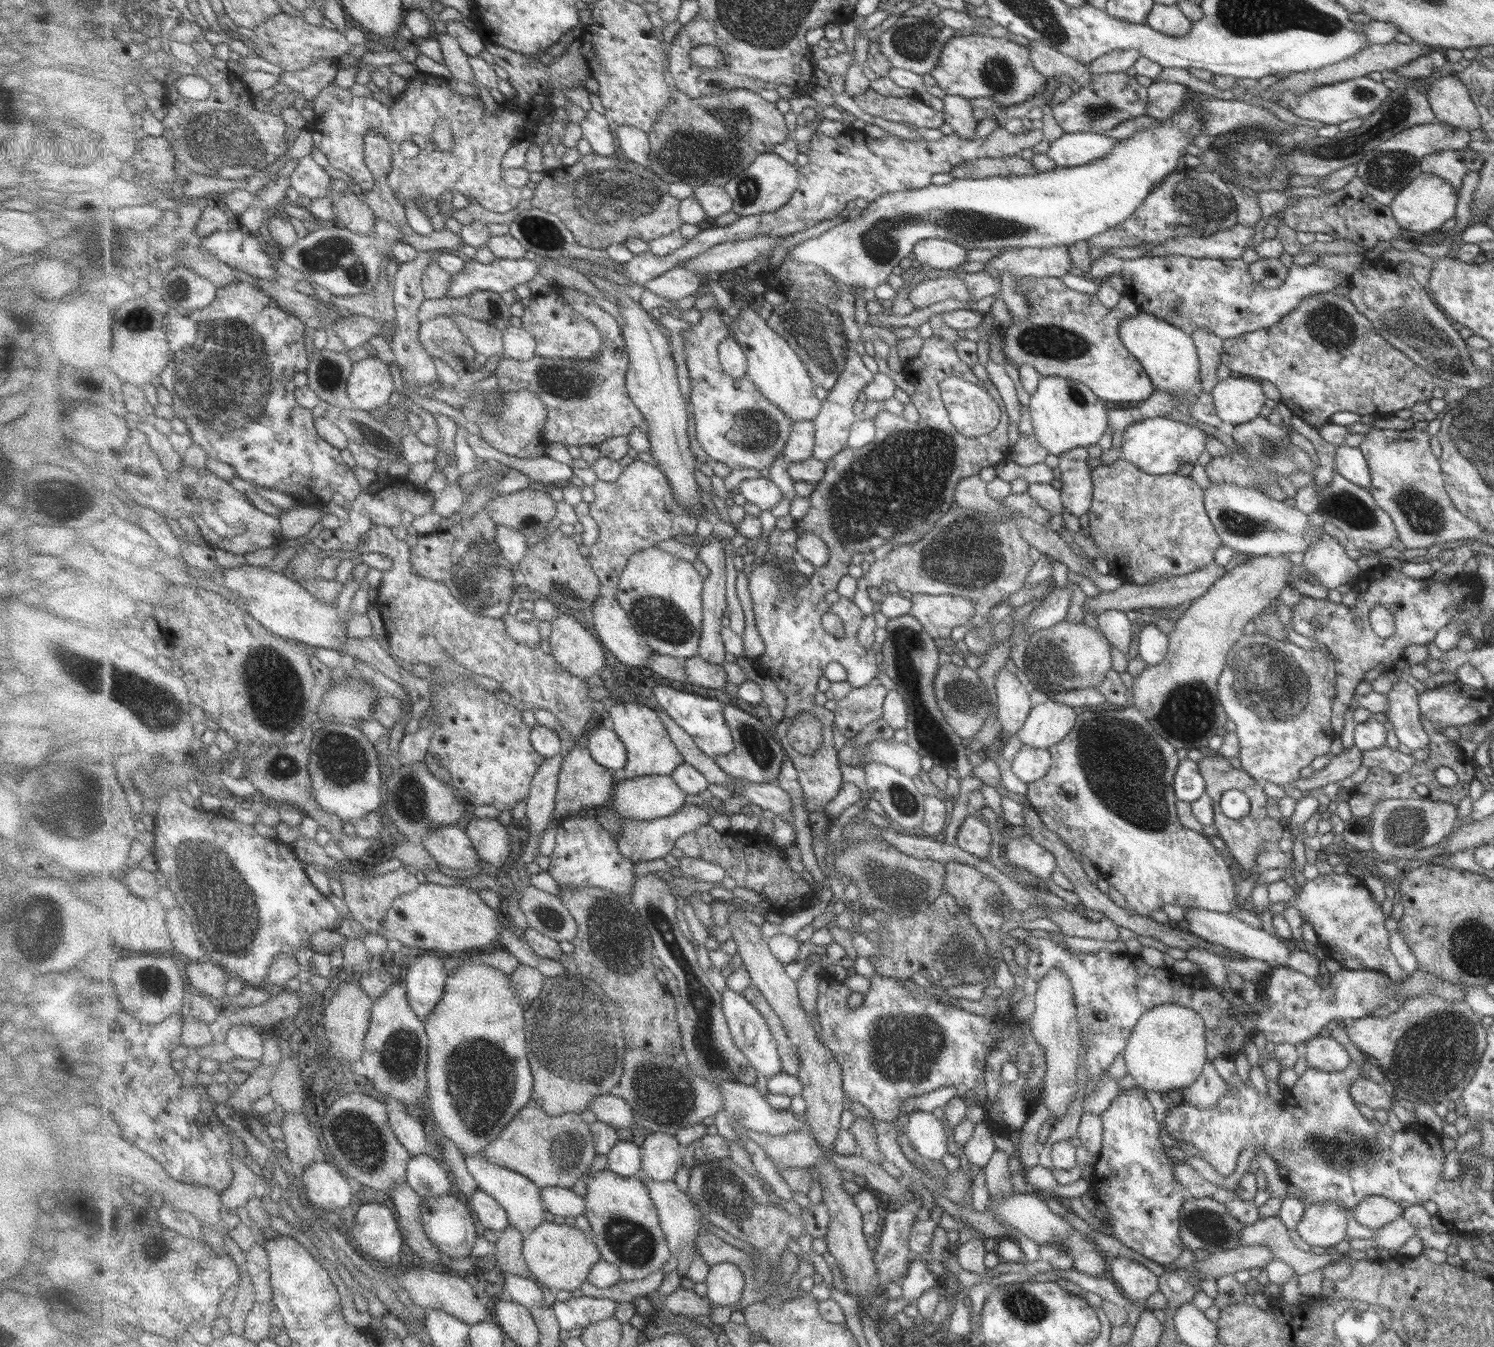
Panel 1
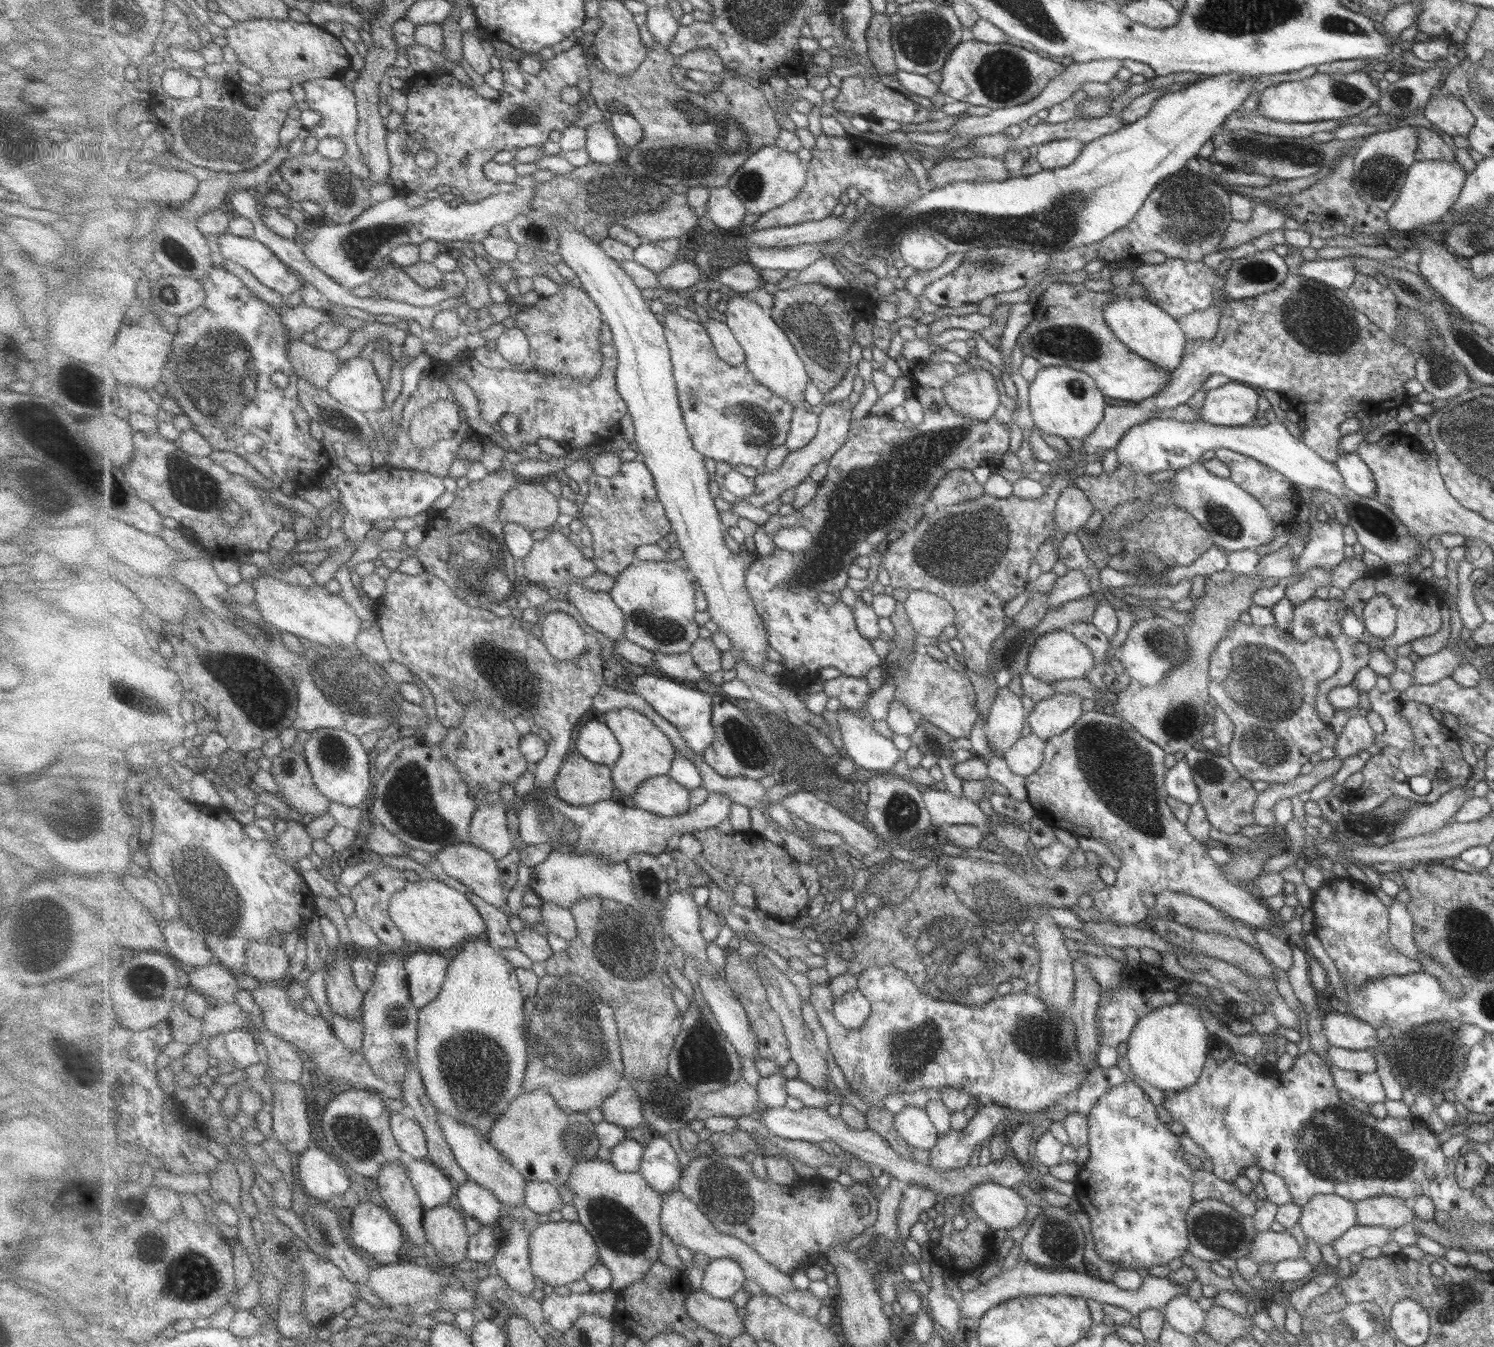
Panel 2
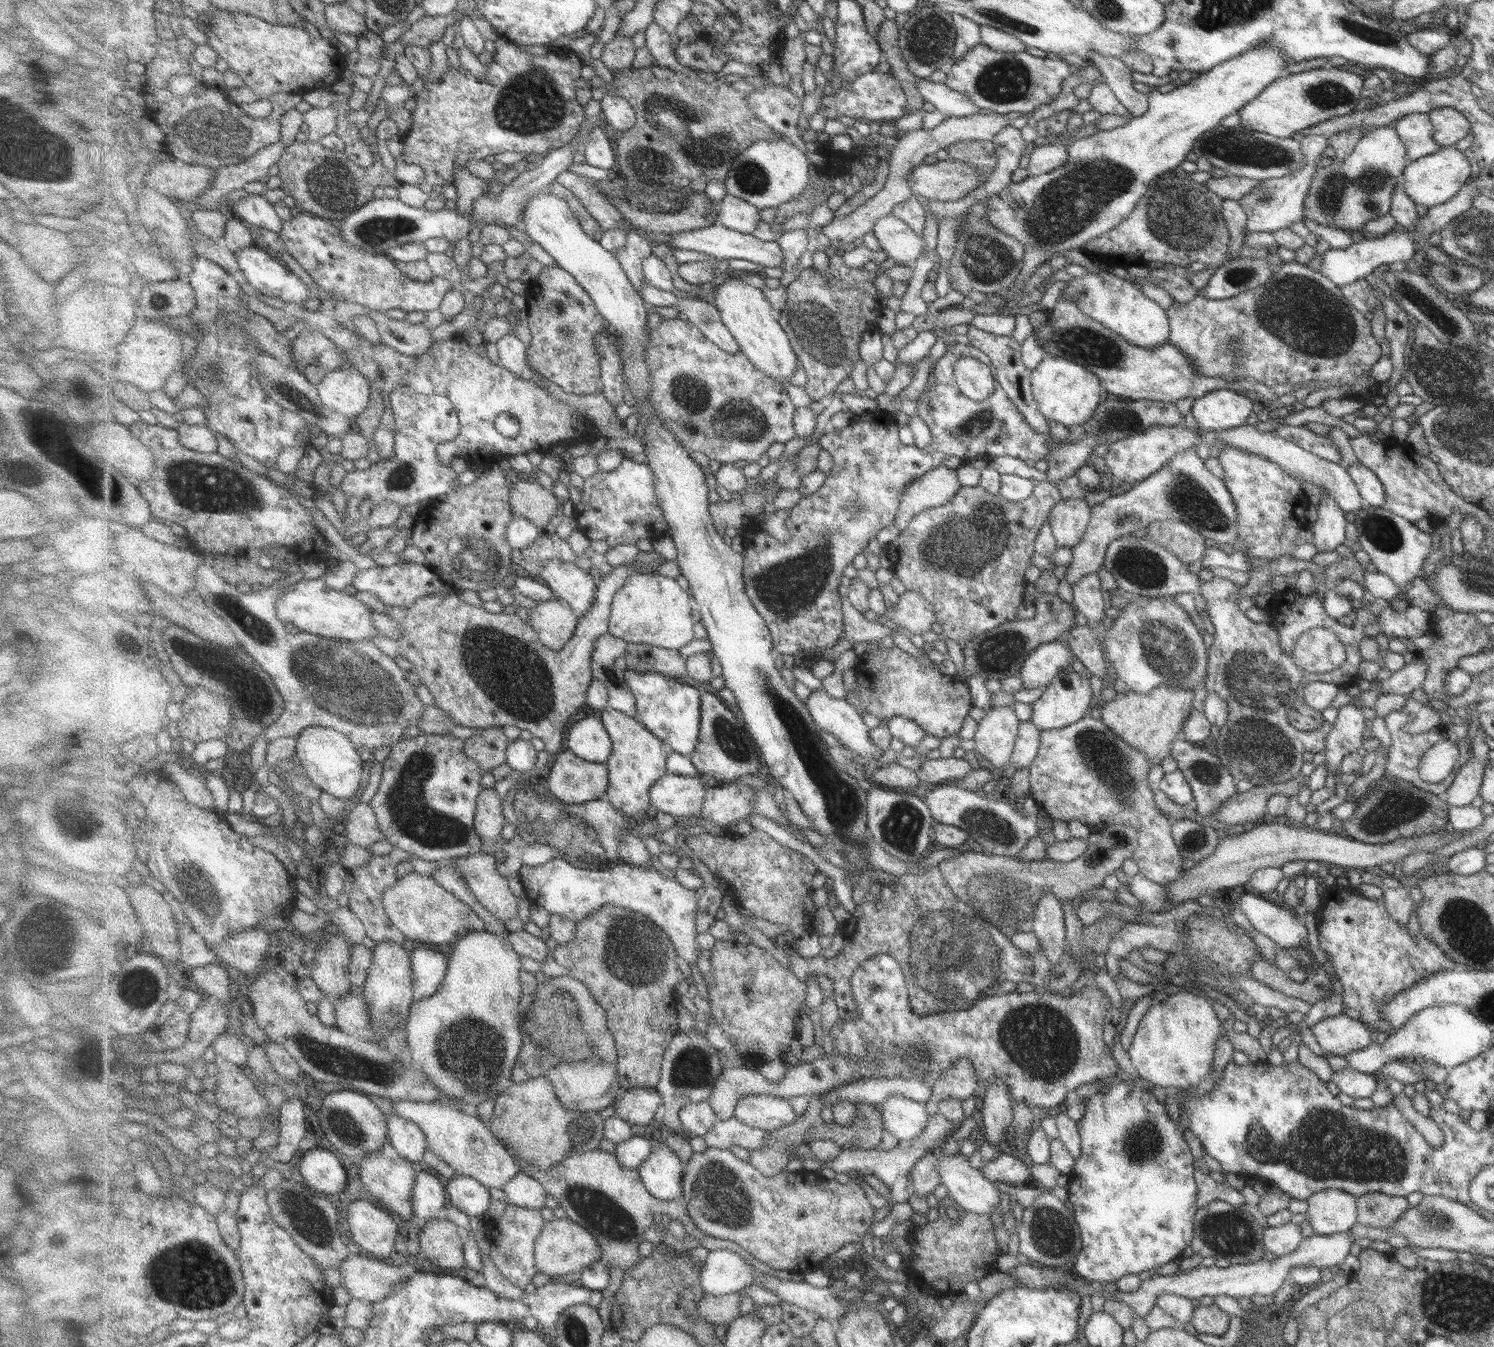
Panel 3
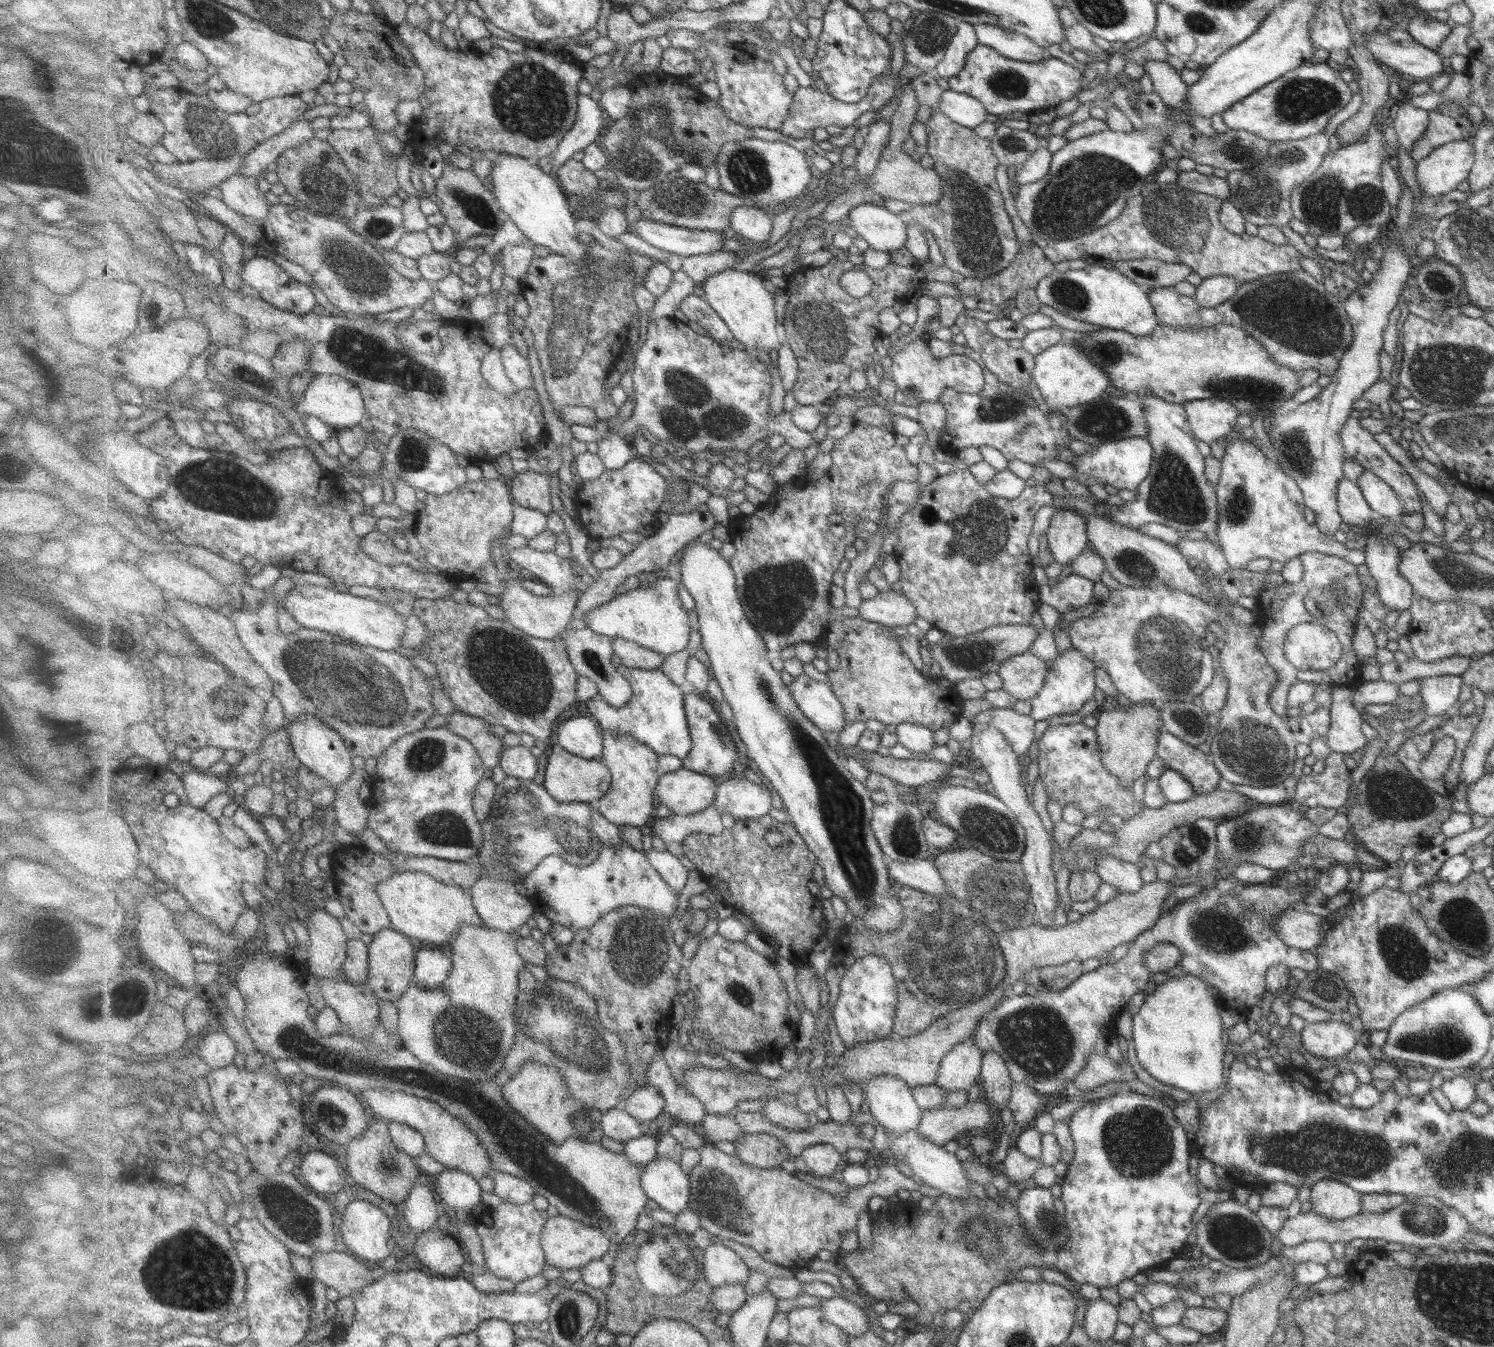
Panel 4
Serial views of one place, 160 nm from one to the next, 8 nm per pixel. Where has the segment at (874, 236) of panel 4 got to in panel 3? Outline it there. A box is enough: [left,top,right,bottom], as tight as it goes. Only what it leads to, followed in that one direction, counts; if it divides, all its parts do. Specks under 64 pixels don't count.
[871,213,927,268]

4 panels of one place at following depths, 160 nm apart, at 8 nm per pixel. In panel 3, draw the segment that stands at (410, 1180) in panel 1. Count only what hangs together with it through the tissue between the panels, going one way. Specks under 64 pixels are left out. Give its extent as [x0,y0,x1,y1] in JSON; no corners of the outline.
[412,1167,449,1225]

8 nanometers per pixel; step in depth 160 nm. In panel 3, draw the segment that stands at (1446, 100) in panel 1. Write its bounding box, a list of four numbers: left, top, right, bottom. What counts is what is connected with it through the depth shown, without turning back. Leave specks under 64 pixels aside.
[1427,107,1470,146]

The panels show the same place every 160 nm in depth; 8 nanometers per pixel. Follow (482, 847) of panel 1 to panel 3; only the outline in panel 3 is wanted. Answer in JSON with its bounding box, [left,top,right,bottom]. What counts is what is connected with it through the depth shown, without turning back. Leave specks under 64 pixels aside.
[474,787,507,855]

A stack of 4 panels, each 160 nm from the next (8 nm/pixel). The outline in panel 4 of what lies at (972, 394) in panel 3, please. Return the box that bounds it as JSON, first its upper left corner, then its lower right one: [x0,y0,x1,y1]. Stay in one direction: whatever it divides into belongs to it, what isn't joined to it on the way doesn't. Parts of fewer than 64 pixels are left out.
[891,338,986,405]

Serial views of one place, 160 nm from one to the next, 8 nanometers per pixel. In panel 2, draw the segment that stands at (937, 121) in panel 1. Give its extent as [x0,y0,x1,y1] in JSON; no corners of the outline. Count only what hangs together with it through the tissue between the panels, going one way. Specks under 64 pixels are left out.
[833,77,931,124]

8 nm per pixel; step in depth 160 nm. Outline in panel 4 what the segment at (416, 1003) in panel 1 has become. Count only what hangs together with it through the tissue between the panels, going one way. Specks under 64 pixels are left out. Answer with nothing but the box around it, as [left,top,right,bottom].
[414,950,452,989]

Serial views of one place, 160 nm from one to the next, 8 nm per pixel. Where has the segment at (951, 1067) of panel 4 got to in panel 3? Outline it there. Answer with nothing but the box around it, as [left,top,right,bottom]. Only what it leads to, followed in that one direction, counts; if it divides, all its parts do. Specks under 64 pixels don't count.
[931,1058,980,1103]

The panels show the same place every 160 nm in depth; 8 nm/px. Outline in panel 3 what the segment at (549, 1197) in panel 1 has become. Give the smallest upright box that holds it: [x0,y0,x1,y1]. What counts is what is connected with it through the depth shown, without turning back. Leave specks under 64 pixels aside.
[503,1172,547,1210]

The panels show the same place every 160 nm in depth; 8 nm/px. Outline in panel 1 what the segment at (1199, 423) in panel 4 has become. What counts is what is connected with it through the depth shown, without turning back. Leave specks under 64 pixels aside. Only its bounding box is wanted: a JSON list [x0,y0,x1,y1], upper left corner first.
[1209,376,1265,426]

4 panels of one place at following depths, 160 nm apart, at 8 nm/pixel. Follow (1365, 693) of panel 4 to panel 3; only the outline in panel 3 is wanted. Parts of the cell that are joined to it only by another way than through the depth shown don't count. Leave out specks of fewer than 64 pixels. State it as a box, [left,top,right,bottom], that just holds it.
[1378,656,1427,695]

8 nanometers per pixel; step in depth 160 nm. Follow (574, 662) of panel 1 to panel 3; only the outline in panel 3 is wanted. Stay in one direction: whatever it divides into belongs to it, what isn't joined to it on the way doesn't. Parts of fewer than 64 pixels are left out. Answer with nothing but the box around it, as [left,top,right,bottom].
[527,598,579,652]

